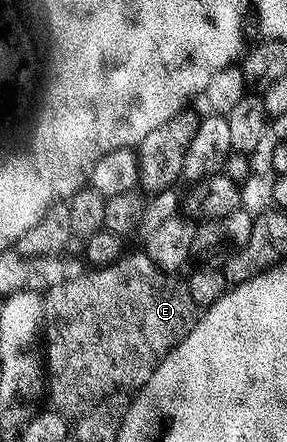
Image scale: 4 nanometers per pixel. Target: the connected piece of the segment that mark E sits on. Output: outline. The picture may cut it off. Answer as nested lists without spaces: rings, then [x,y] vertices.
[[[146,252],[139,254],[131,254],[120,257],[119,261],[112,263],[104,268],[95,268],[90,272],[84,272],[81,276],[77,276],[77,280],[65,280],[65,284],[57,284],[52,290],[46,291],[43,300],[43,329],[45,331],[45,390],[49,395],[50,405],[68,420],[78,420],[89,407],[95,406],[100,402],[106,394],[114,394],[116,392],[131,392],[136,388],[143,386],[145,380],[149,380],[149,376],[153,376],[153,372],[157,368],[157,364],[161,364],[168,352],[170,352],[183,337],[191,331],[195,326],[197,317],[197,307],[193,296],[189,296],[189,288],[186,281],[182,277],[176,276],[174,273],[157,268],[157,264],[153,264],[153,260],[149,260]]]

